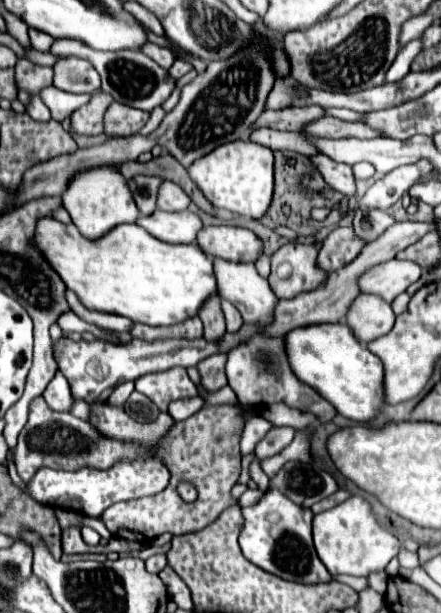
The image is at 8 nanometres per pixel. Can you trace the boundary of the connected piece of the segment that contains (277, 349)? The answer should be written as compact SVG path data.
M256 334L248 342L230 350L228 364L226 364L226 376L228 376L230 388L236 392L238 400L244 404L260 404L260 406L266 404L268 406L274 402L284 402L302 412L316 414L320 422L330 422L336 416L336 408L330 402L326 402L314 388L300 382L292 374L286 352L284 352L282 338L268 338L264 334Z

